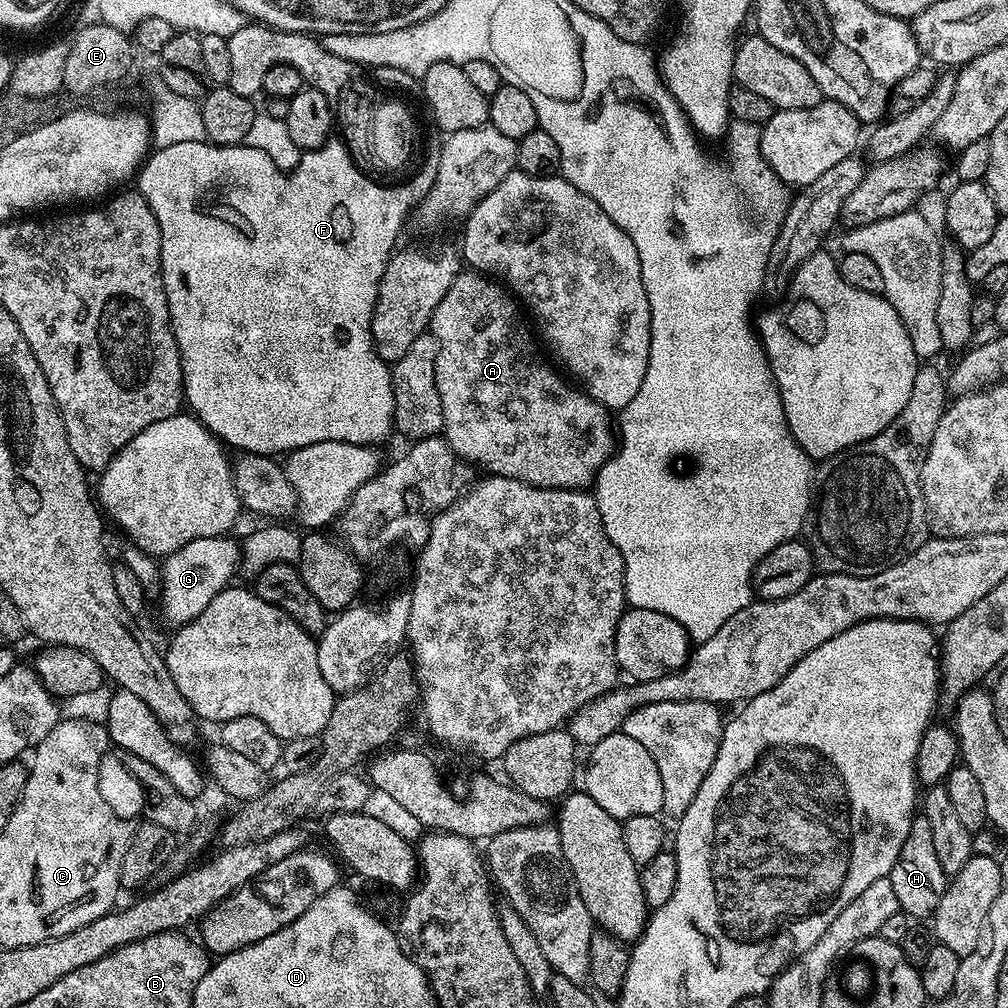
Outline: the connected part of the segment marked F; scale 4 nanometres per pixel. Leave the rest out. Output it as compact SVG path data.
M330 138L330 139L328 139L328 141L327 141L327 142L325 142L325 144L323 144L323 145L322 145L322 146L321 146L321 148L314 148L314 149L311 149L311 150L308 150L308 151L305 151L305 152L304 152L304 153L303 153L303 156L302 156L302 158L301 158L301 160L300 160L300 161L299 161L299 162L298 162L298 164L297 164L297 166L296 166L296 168L295 168L295 169L293 169L293 170L292 170L292 171L289 171L289 172L287 172L287 171L284 171L284 170L282 170L282 169L279 169L279 168L278 168L278 166L276 166L276 165L275 165L275 164L274 164L274 162L272 162L272 161L271 161L271 160L270 160L270 158L268 158L268 157L267 157L267 156L266 156L266 154L264 154L264 153L262 153L262 151L260 151L260 150L256 150L256 149L251 149L251 148L250 148L250 146L246 146L246 145L245 145L245 144L243 144L243 143L242 143L242 144L214 144L214 143L211 143L211 142L205 142L205 141L196 141L196 142L183 142L183 143L175 143L175 145L174 145L174 146L166 146L166 147L165 147L165 148L156 148L156 149L155 149L155 151L153 151L153 152L152 152L152 153L151 153L151 155L149 155L149 156L148 156L148 157L147 157L147 159L145 159L145 161L144 161L144 163L143 163L143 164L141 164L141 165L140 165L140 167L139 167L139 169L138 169L138 181L139 181L139 180L140 180L140 185L138 185L138 191L139 191L139 193L140 193L140 195L142 195L142 196L144 196L144 197L145 197L145 198L146 198L146 202L147 202L147 203L148 203L148 205L149 205L149 206L150 206L150 210L154 210L154 218L158 218L158 230L159 230L159 231L160 231L160 273L161 273L161 274L162 274L162 278L163 278L163 279L164 279L164 289L165 289L165 290L166 290L166 298L167 298L167 299L168 299L168 309L169 309L169 310L170 310L170 318L171 318L171 319L172 319L172 333L173 333L173 334L174 334L174 338L175 338L175 339L176 339L176 341L177 341L177 342L178 342L178 350L179 350L179 351L180 351L180 361L181 361L181 362L182 362L182 374L183 374L183 375L184 375L184 398L185 398L185 401L186 401L186 404L187 404L187 407L189 407L189 406L190 406L190 407L192 407L192 408L193 408L193 409L192 409L192 408L189 408L189 409L191 409L191 411L192 411L192 412L193 412L193 413L194 413L194 415L195 415L195 417L196 417L196 419L197 419L197 420L199 420L199 421L200 421L200 423L201 423L201 424L203 424L203 425L204 425L204 427L205 427L205 428L207 428L207 429L208 429L208 431L209 431L209 432L211 432L211 433L212 433L212 435L213 435L213 436L215 436L215 437L216 437L216 439L217 439L217 440L219 440L219 441L221 441L221 442L223 442L223 443L224 443L224 444L225 444L225 445L227 445L227 447L228 447L228 448L229 448L229 449L232 449L232 448L241 448L241 449L240 449L240 450L239 450L239 451L240 451L240 452L241 452L241 453L244 453L244 454L251 454L251 455L253 455L253 456L271 456L271 457L273 457L273 458L276 458L276 457L279 457L279 455L278 455L278 454L279 454L279 452L281 452L281 454L287 454L287 453L290 453L290 452L294 452L294 451L296 451L296 449L297 449L297 448L305 448L305 447L306 447L306 446L307 446L307 444L313 444L313 443L314 443L314 442L350 442L350 443L351 443L351 444L367 444L367 445L369 445L369 446L380 446L380 443L382 443L382 442L383 442L383 440L384 440L384 439L386 439L386 438L387 438L387 436L388 436L388 435L390 435L390 434L391 434L391 435L393 435L393 432L394 432L394 425L393 425L393 422L392 422L392 415L393 415L393 414L394 414L394 390L393 390L393 389L392 389L392 370L391 370L391 367L390 367L390 364L389 364L389 361L386 361L386 360L383 360L383 358L381 358L381 357L380 357L380 356L379 356L379 354L377 354L377 353L376 353L376 347L375 347L375 346L374 346L374 342L373 342L373 341L372 341L372 315L373 315L373 314L374 314L374 306L375 306L375 305L376 305L376 299L377 299L377 298L378 298L378 286L379 286L379 285L380 285L380 283L381 283L381 282L382 282L382 274L383 274L383 273L384 273L384 271L385 271L385 270L386 270L386 266L387 266L387 265L388 265L388 259L389 259L389 258L390 258L390 257L392 257L392 253L393 253L393 252L395 252L395 251L397 251L397 248L398 248L398 243L397 243L397 244L396 244L396 239L398 239L398 238L399 238L399 236L400 236L400 231L402 231L402 230L403 230L403 228L404 228L404 223L406 223L406 222L407 222L407 220L408 220L408 215L410 215L410 214L411 214L411 212L414 212L414 209L415 209L415 208L416 208L416 207L417 207L417 205L419 205L419 203L420 203L420 201L421 201L421 200L423 200L423 199L424 199L424 195L425 195L425 194L427 194L427 192L429 192L429 191L430 191L430 189L432 189L432 181L431 181L431 179L428 179L428 178L425 178L425 180L412 180L412 181L410 181L410 182L409 182L409 184L400 184L400 185L398 185L398 186L397 186L397 188L383 188L383 187L386 187L386 186L385 186L385 185L384 185L384 184L383 184L383 183L380 183L380 182L377 182L377 181L374 181L374 180L372 180L372 179L371 179L371 177L370 177L370 176L368 176L368 175L364 175L364 174L363 174L363 173L362 173L362 172L361 172L361 171L360 171L360 170L359 170L359 169L358 169L358 168L357 168L357 166L356 166L356 164L355 164L355 163L354 163L354 162L353 162L353 161L352 161L352 158L351 158L351 154L350 154L350 153L349 153L349 152L348 152L348 150L347 150L347 146L346 146L346 145L344 145L344 141L342 141L342 139L340 139L340 138Z

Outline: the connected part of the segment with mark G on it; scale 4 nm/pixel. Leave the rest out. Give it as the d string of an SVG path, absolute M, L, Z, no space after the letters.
M231 535L214 538L194 538L194 542L186 542L176 552L163 557L162 567L158 572L158 589L160 588L160 608L172 626L188 624L210 601L218 598L223 588L233 583L232 575L241 567L240 544L232 541Z

